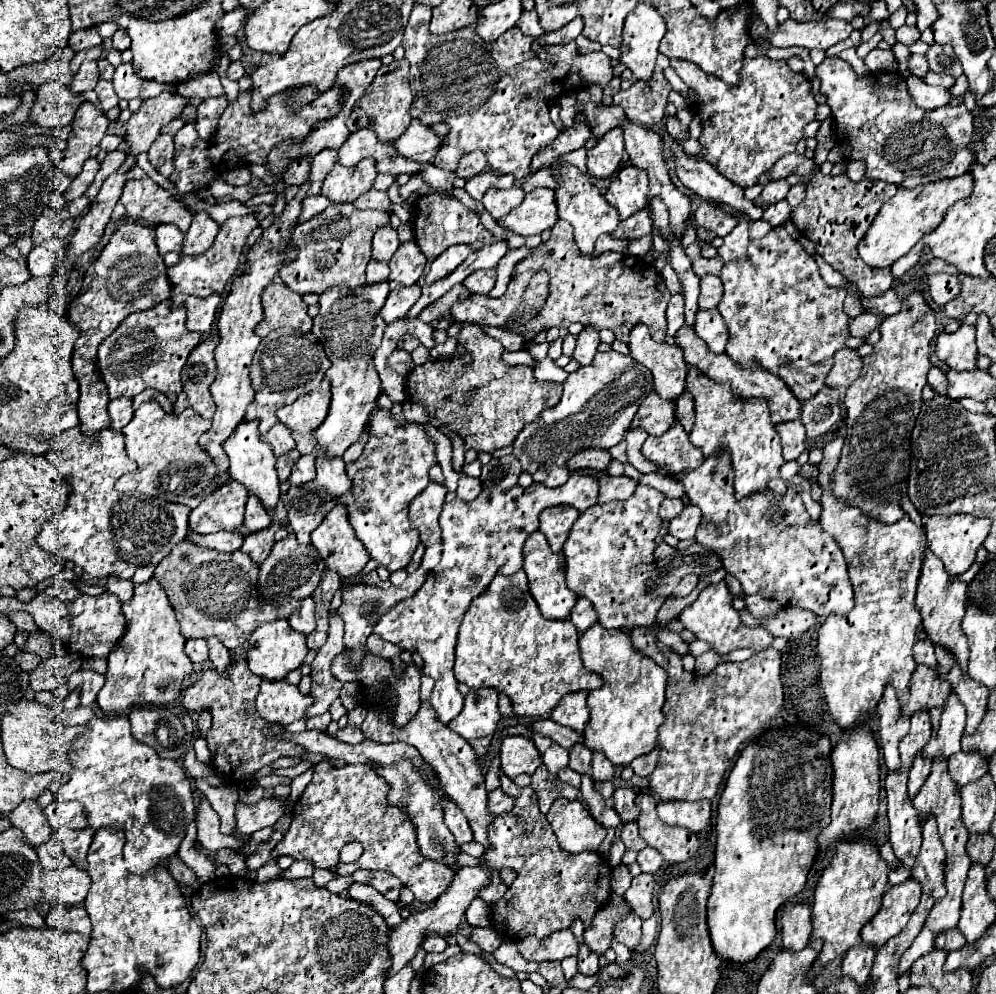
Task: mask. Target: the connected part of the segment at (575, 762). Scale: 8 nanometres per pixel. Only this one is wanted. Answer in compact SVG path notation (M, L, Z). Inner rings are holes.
M576 744L570 748L570 768L578 774L586 774L592 778L592 768L590 768L590 758L592 758L592 752L582 746L582 744Z

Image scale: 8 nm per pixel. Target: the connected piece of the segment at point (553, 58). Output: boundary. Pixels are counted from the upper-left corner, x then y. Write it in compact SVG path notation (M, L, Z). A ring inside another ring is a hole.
M414 6L402 46L406 50L406 60L410 62L410 84L414 92L410 114L424 126L436 122L450 126L446 146L434 162L444 170L454 170L464 154L482 150L494 172L526 178L530 174L532 156L560 134L550 120L550 104L556 98L590 84L600 84L604 88L614 76L610 58L604 52L582 56L576 50L576 42L548 46L546 58L536 56L532 38L524 36L516 26L494 42L484 42L474 32L474 26L468 26L440 36L440 42L444 42L444 46L440 46L440 42L430 42L430 18L432 8ZM430 52L432 58L428 58Z

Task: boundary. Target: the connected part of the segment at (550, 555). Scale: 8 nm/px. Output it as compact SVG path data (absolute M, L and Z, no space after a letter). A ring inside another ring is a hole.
M534 532L528 536L526 544L524 544L524 566L526 576L528 576L528 588L530 594L534 596L534 600L538 602L538 608L542 612L544 618L548 620L558 620L558 618L568 618L572 606L576 604L576 594L572 590L566 588L566 566L564 566L564 556L562 554L554 554L548 546L548 540L544 534Z

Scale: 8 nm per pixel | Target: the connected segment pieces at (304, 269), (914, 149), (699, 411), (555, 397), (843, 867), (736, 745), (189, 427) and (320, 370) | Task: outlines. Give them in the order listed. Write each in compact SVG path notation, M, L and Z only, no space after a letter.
M330 204L318 216L314 216L308 222L302 222L302 224L296 226L292 244L296 244L298 258L280 268L282 282L298 294L308 294L308 292L322 294L322 292L326 292L328 288L334 288L334 286L356 288L356 286L366 284L366 264L370 262L370 256L372 256L372 236L380 226L388 224L388 220L390 220L390 216L386 212L358 210L354 204Z
M824 58L824 62L816 68L816 76L822 80L820 92L828 96L828 104L832 108L832 118L836 120L836 138L844 156L848 160L864 160L868 164L866 176L900 184L904 188L914 188L926 182L936 182L944 178L956 178L966 174L976 160L974 152L970 150L974 126L972 126L972 112L960 106L944 106L932 112L918 108L908 90L906 78L900 72L884 72L884 74L870 74L858 76L852 66L840 58Z
M698 368L688 370L686 386L694 396L696 406L696 422L690 432L690 442L698 446L704 456L710 456L720 446L730 450L736 472L736 498L746 498L764 490L776 490L784 494L786 484L780 478L780 466L784 464L784 458L780 454L780 436L776 434L770 420L768 402L764 402L764 398L736 398L728 384L714 382Z
M466 324L458 336L458 348L472 354L472 364L466 368L458 356L428 360L416 366L408 376L410 398L422 404L430 416L442 420L450 430L464 438L466 450L494 452L504 446L512 446L516 434L536 418L542 410L556 406L562 394L562 384L538 382L532 366L508 366L502 362L502 344L486 336L480 326Z
M838 840L830 864L824 868L812 906L812 938L824 940L824 946L810 970L810 978L838 956L844 956L852 946L860 944L860 930L880 910L882 896L888 884L888 864L880 858L880 852L870 842L860 840Z
M768 648L744 662L720 664L708 676L686 672L682 668L682 658L676 652L666 652L666 656L670 660L666 690L668 700L664 704L664 722L658 728L658 744L662 752L654 772L650 774L650 790L660 800L712 800L720 790L726 768L732 768L742 748L756 740L766 728L770 728L772 718L780 712L784 700L780 680L780 652Z
M144 402L136 412L134 418L130 420L130 424L122 430L124 438L126 438L126 450L130 460L134 460L138 464L138 470L122 476L116 482L116 488L122 492L126 490L138 490L142 494L148 496L156 496L156 498L164 498L168 502L180 502L186 504L190 500L190 508L196 508L208 494L212 494L212 478L216 478L218 468L214 466L210 454L198 444L198 438L212 426L210 420L204 420L202 416L198 416L192 408L186 408L182 414L174 416L174 414L166 414L160 404L156 402Z
M296 328L274 330L262 338L252 360L252 386L258 392L246 410L246 420L260 420L260 434L264 434L278 422L276 410L314 390L322 382L328 366L330 362L324 346L320 346L320 340L312 332L300 332Z

